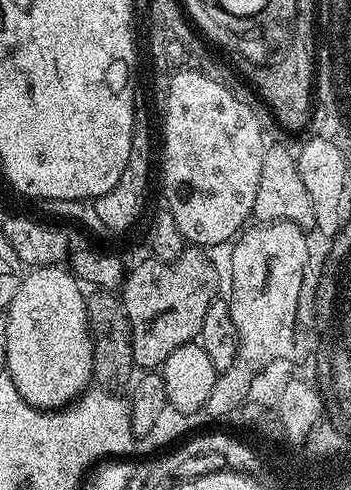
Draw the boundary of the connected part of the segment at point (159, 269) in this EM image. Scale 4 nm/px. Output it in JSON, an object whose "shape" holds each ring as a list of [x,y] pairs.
{"shape":[[[187,248],[180,258],[172,262],[162,262],[160,258],[151,256],[148,257],[148,262],[139,262],[132,270],[130,267],[121,287],[121,301],[129,320],[131,347],[136,367],[162,367],[164,360],[173,356],[177,348],[194,343],[198,339],[201,320],[205,320],[205,311],[220,293],[219,274],[207,254],[210,253],[199,248]]]}

